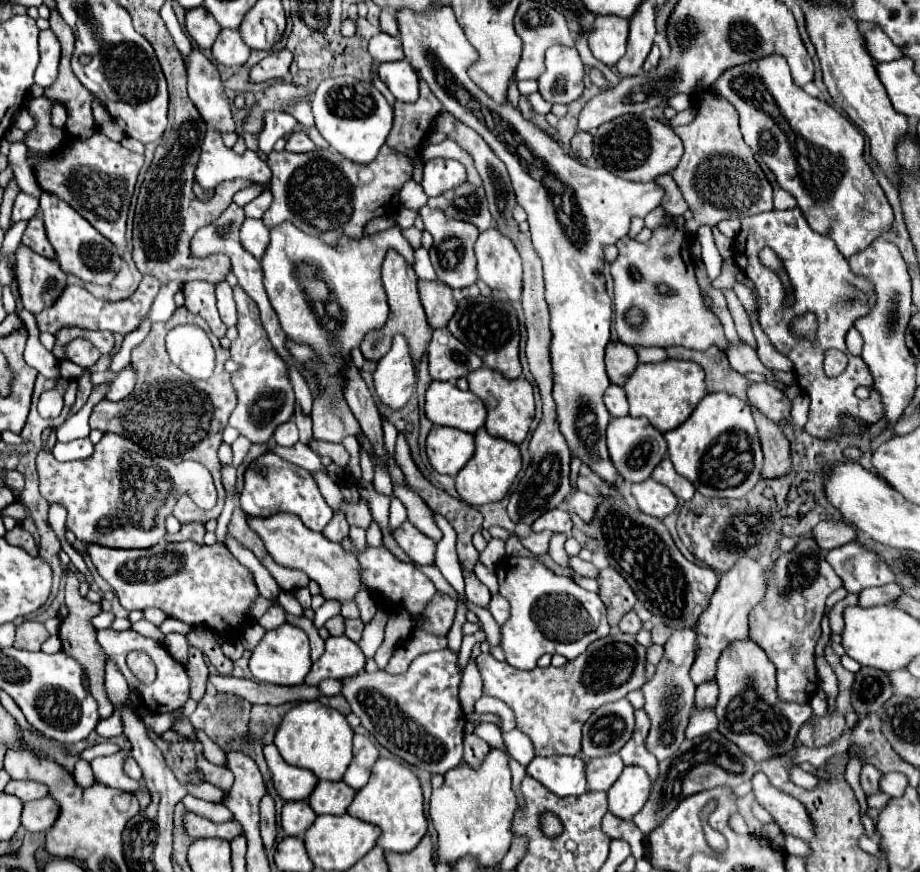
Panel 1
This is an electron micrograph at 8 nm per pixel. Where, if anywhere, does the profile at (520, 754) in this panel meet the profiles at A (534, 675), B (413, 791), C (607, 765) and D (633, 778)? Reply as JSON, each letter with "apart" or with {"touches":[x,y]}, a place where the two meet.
{"A":{"touches":[528,737]},"B":"apart","C":"apart","D":"apart"}

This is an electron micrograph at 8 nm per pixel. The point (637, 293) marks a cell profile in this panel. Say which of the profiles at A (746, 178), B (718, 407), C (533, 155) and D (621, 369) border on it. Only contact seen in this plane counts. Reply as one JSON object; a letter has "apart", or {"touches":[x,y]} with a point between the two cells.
{"A":{"touches":[688,230]},"B":"apart","C":{"touches":[613,312]},"D":{"touches":[626,343]}}

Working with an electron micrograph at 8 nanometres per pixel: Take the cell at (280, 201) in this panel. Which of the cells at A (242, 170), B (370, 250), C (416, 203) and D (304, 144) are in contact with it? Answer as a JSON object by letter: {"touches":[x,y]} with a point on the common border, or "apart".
{"A":{"touches":[270,171]},"B":{"touches":[307,233]},"C":{"touches":[400,192]},"D":{"touches":[299,151]}}

